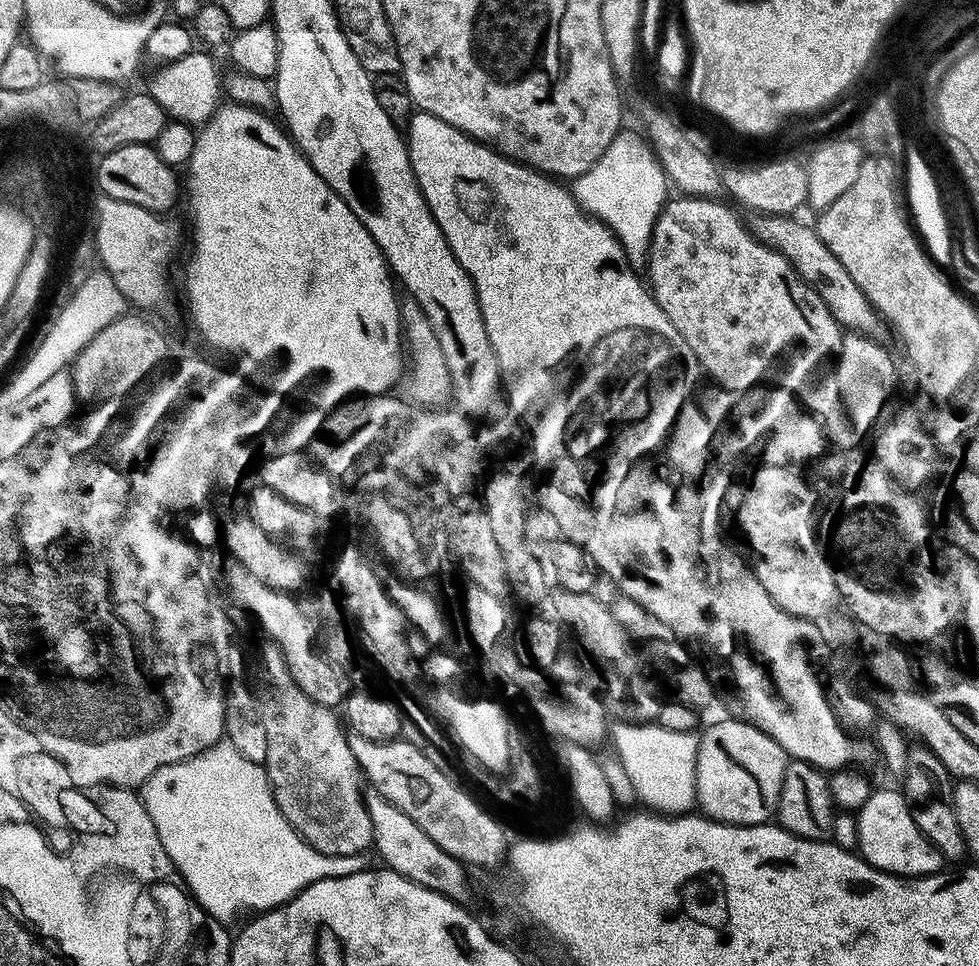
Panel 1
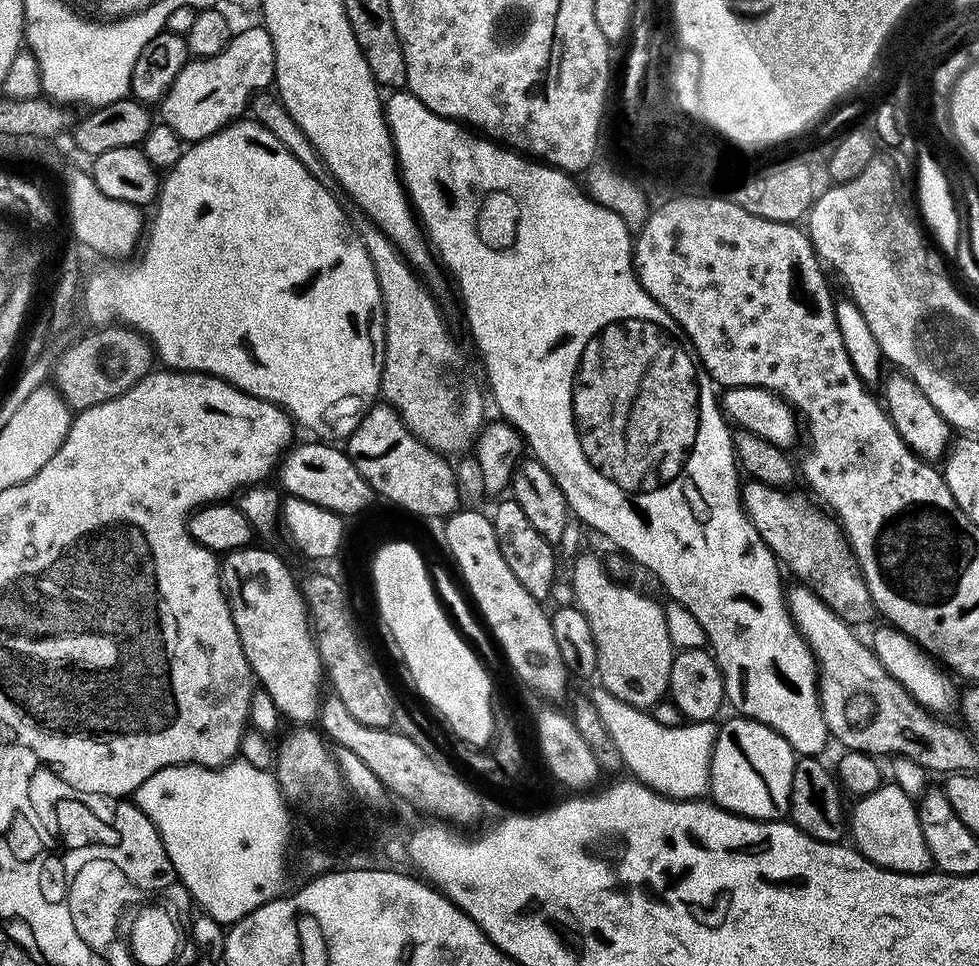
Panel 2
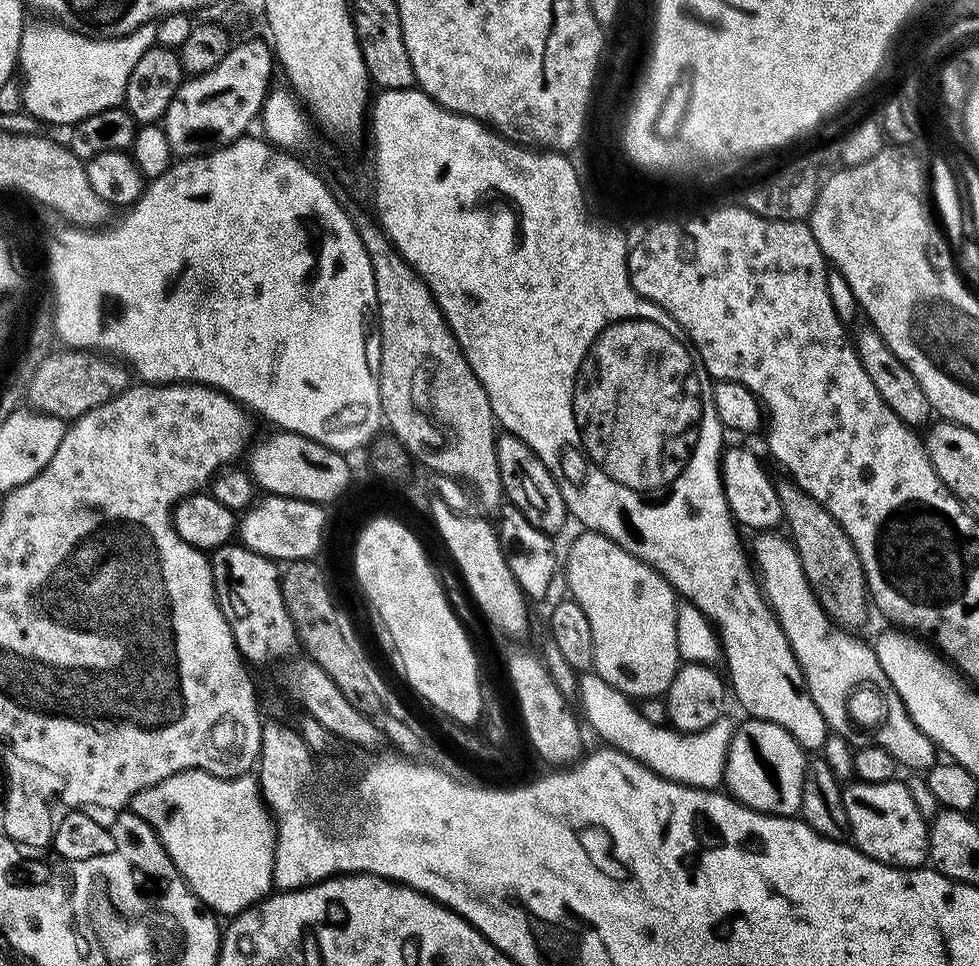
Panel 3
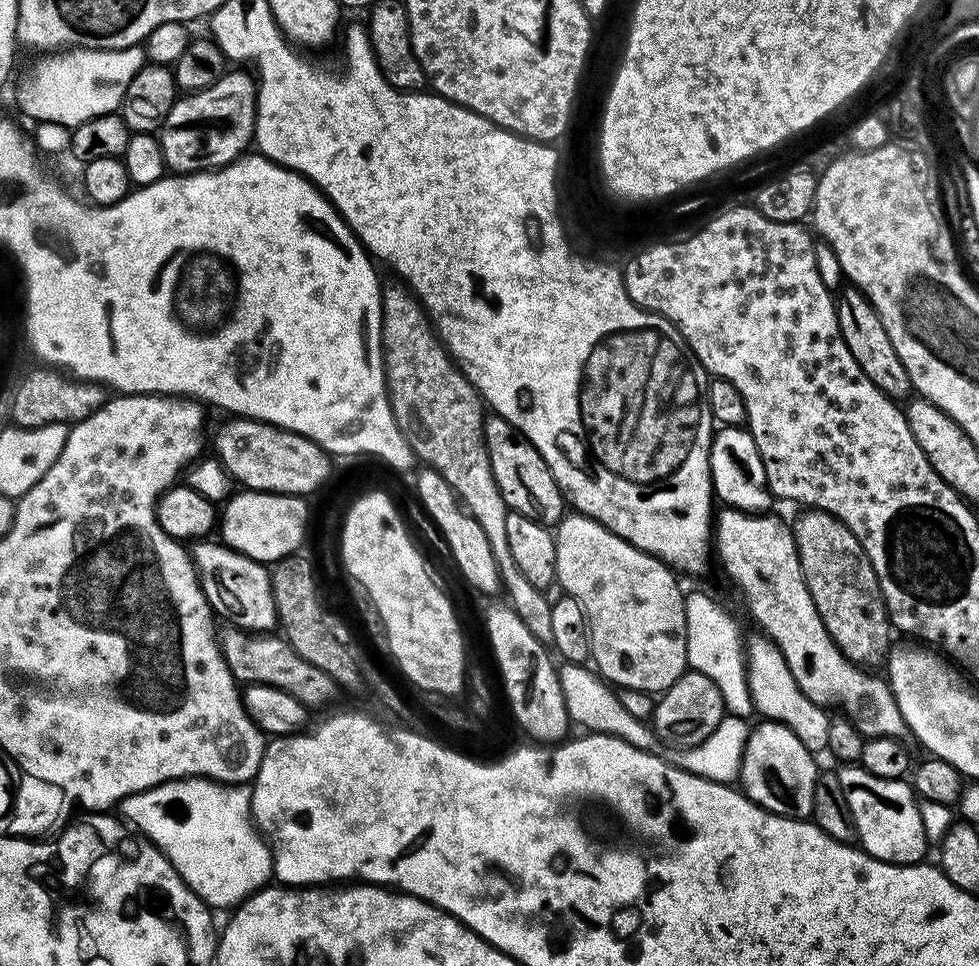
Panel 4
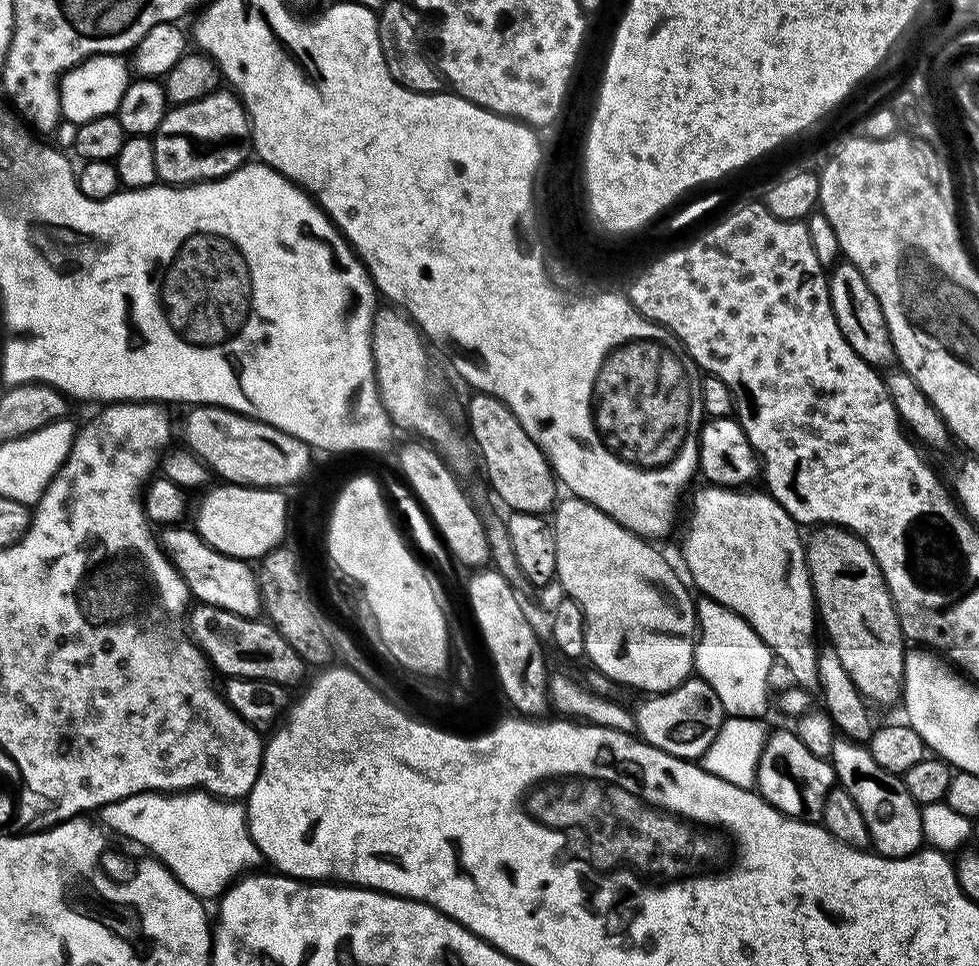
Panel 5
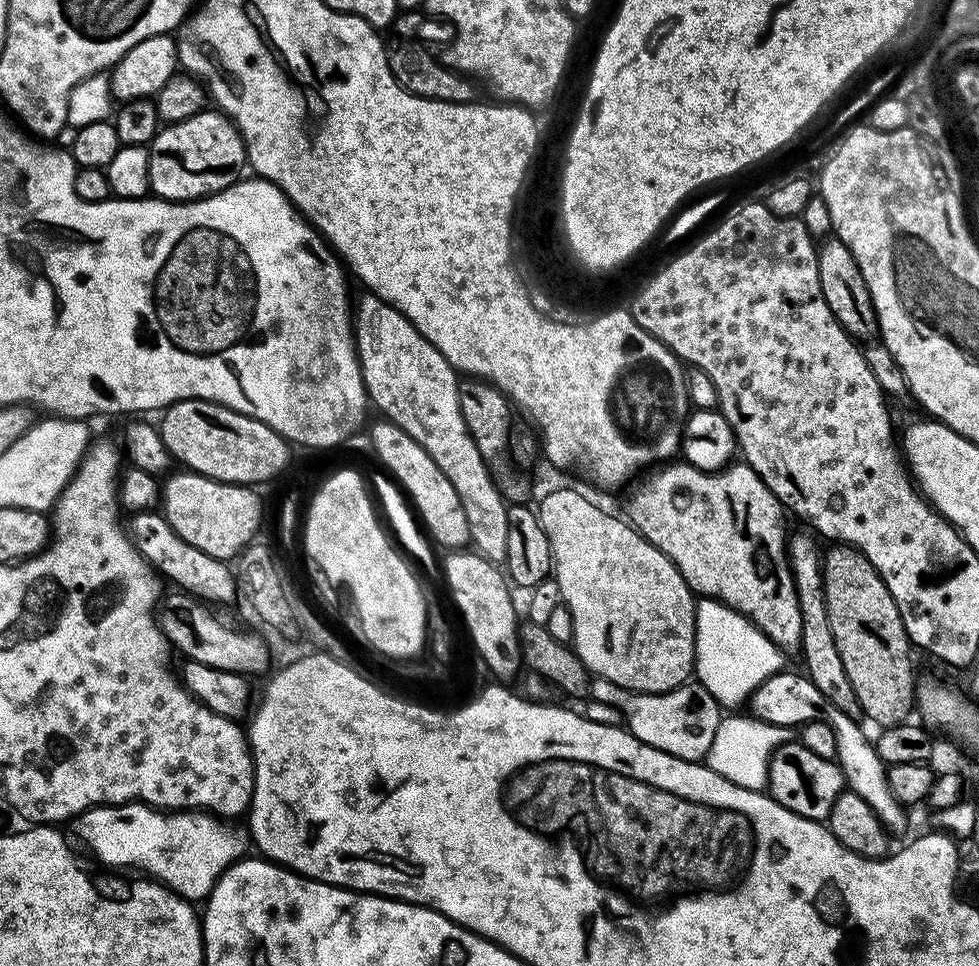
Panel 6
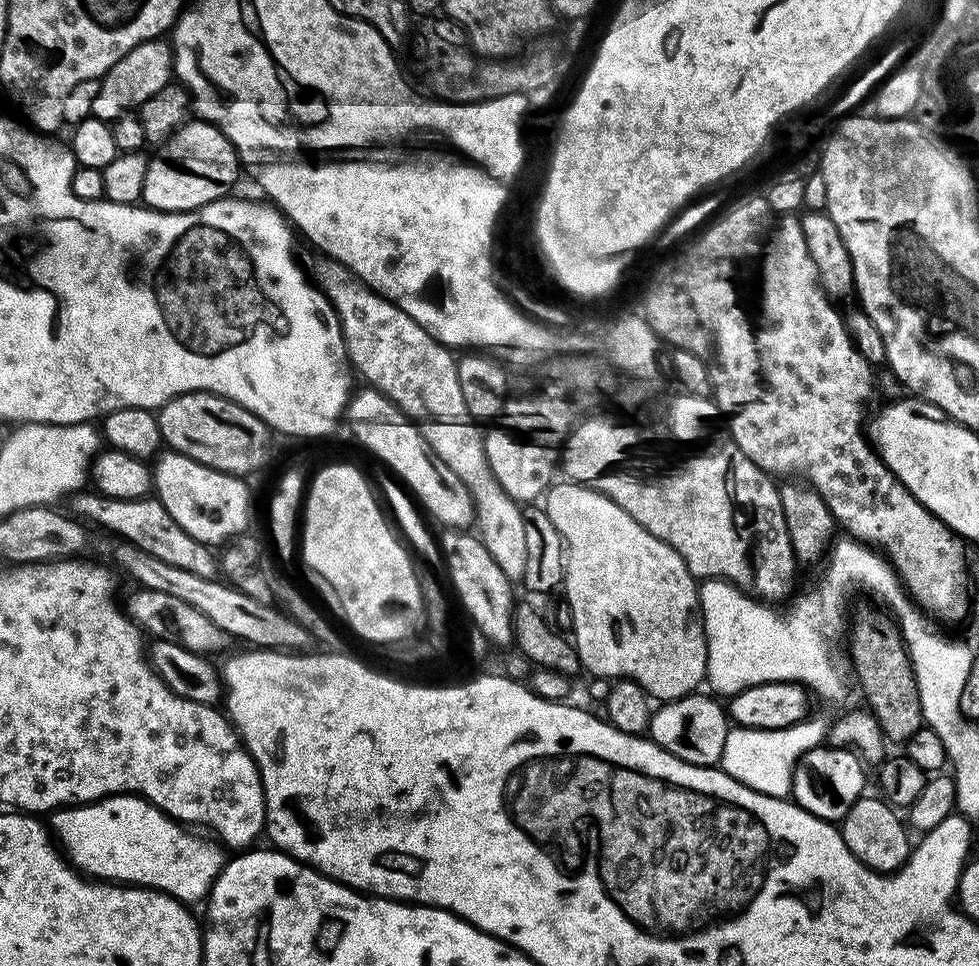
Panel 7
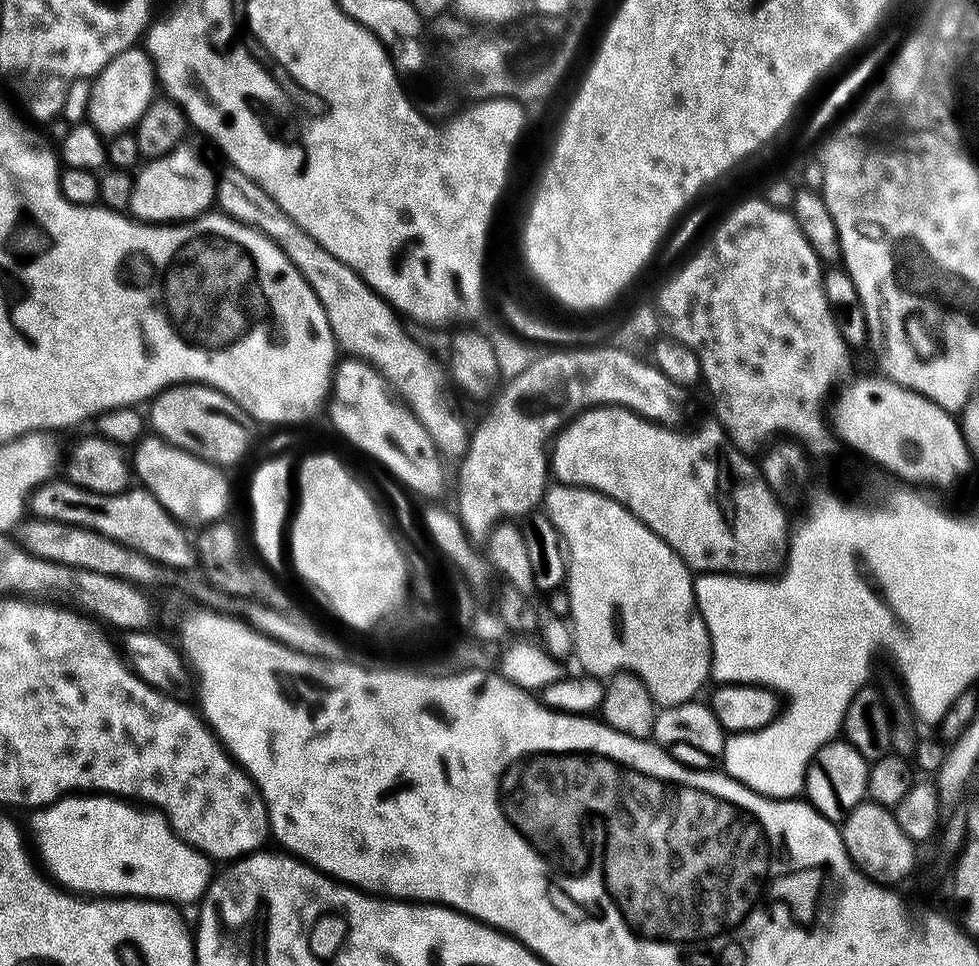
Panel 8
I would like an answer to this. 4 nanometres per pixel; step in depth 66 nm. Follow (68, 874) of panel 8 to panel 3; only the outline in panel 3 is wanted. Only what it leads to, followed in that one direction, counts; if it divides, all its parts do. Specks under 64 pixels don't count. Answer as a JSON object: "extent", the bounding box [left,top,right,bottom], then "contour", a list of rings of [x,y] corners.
{"extent":[130,768,276,917],"contour":[[[189,768],[132,796],[130,810],[156,831],[188,889],[217,917],[238,916],[273,891],[276,829],[255,775],[227,780]]]}

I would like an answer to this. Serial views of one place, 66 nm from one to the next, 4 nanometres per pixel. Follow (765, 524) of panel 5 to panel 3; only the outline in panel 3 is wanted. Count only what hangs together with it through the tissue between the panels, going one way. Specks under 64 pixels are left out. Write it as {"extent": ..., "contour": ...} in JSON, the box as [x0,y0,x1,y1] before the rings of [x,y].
{"extent":[751,534,938,772],"contour":[[[777,534],[757,535],[751,551],[754,560],[760,563],[758,576],[762,581],[764,596],[767,597],[780,629],[786,634],[795,660],[801,666],[805,684],[814,702],[819,706],[822,718],[826,722],[827,729],[851,742],[853,747],[866,748],[877,746],[884,749],[899,767],[908,768],[910,772],[927,772],[938,762],[938,749],[928,735],[920,730],[917,724],[909,718],[909,712],[901,700],[901,696],[894,689],[889,676],[882,670],[878,662],[875,647],[871,644],[863,644],[855,633],[845,630],[840,624],[833,622],[825,611],[818,597],[817,591],[810,585],[806,574],[803,572],[802,562],[793,545],[783,536]]]}

